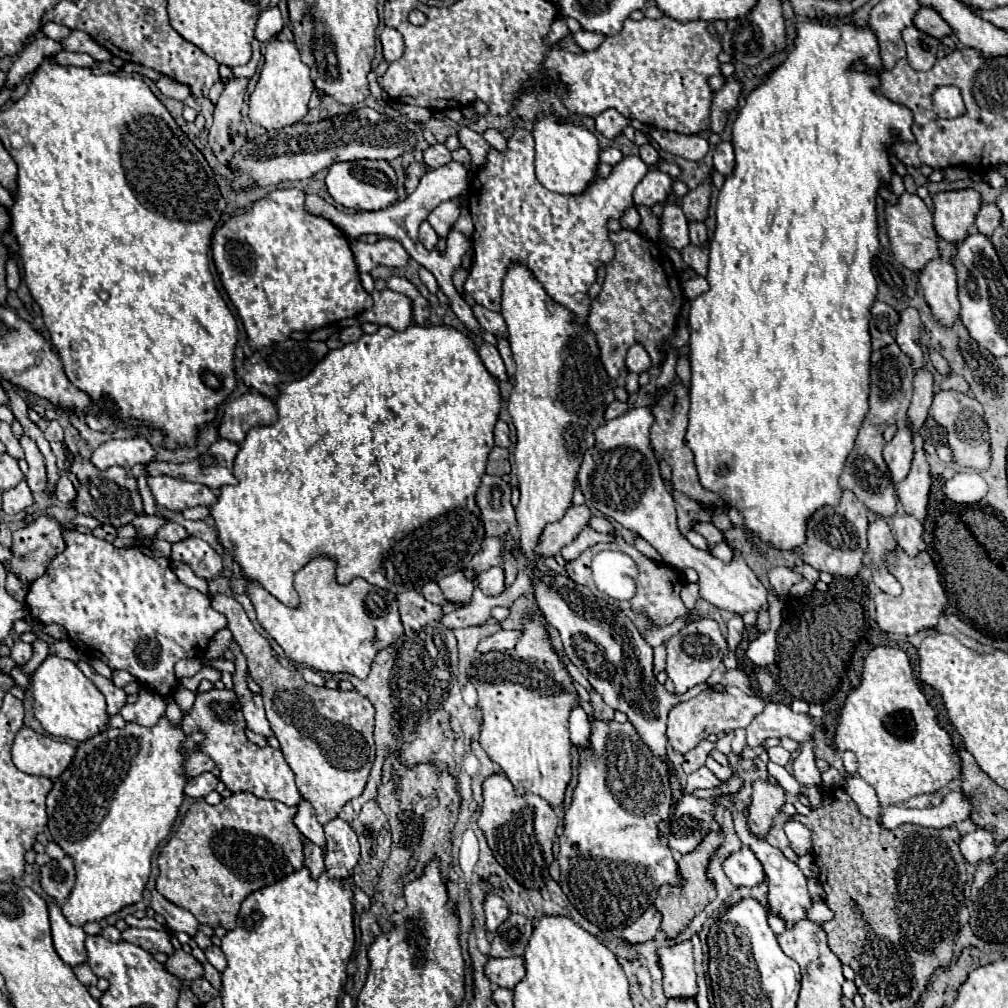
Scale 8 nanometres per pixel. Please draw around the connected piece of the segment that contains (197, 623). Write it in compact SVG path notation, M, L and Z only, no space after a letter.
M64 530L62 534L66 550L48 564L46 574L30 584L26 594L30 616L44 626L60 624L68 632L70 642L88 658L100 658L112 670L128 670L160 696L172 694L178 686L174 664L180 658L204 656L210 638L226 628L224 614L216 612L204 594L182 584L170 568L168 558L156 556L146 546L116 548L106 540L78 530Z

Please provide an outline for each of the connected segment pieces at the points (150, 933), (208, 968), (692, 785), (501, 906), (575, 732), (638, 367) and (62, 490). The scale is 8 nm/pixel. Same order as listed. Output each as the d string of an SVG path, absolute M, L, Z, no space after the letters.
M130 926L122 932L122 938L130 944L136 944L136 946L144 948L150 954L156 954L156 952L172 954L174 952L174 948L170 944L170 936L160 932L160 930L142 930L142 928L132 928Z
M204 964L204 978L212 985L216 990L222 988L222 980L220 980L220 972L212 966L212 964Z
M702 766L702 768L698 768L696 772L688 774L686 792L692 794L692 790L696 790L696 788L718 788L718 786L722 786L722 784L724 784L724 782L722 782L710 768Z
M486 894L484 898L484 912L486 912L486 928L494 934L496 928L508 918L510 910L508 910L508 904L496 896L496 894Z
M576 706L570 712L570 736L572 736L572 744L576 748L578 746L588 746L590 720L588 720L588 714L584 712L582 706Z
M634 344L634 346L628 350L628 356L626 356L626 366L628 366L628 370L630 370L630 372L642 374L642 372L646 372L652 364L650 364L648 352L646 352L640 344Z
M62 472L60 474L60 478L58 478L58 482L56 482L56 488L54 488L54 494L56 494L56 498L60 500L60 502L72 502L74 500L74 496L76 496L76 490L74 490L74 484L70 482L70 478Z

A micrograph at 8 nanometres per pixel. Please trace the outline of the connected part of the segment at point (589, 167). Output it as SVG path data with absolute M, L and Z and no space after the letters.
M538 112L532 136L536 140L536 178L542 186L560 194L580 194L594 180L600 146L586 126L554 112Z

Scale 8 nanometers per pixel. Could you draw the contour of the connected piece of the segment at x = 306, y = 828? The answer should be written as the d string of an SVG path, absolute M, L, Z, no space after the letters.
M300 800L296 816L294 816L296 828L314 844L326 850L326 840L324 840L324 830L320 822L316 820L316 812L312 812L312 804L308 800Z

